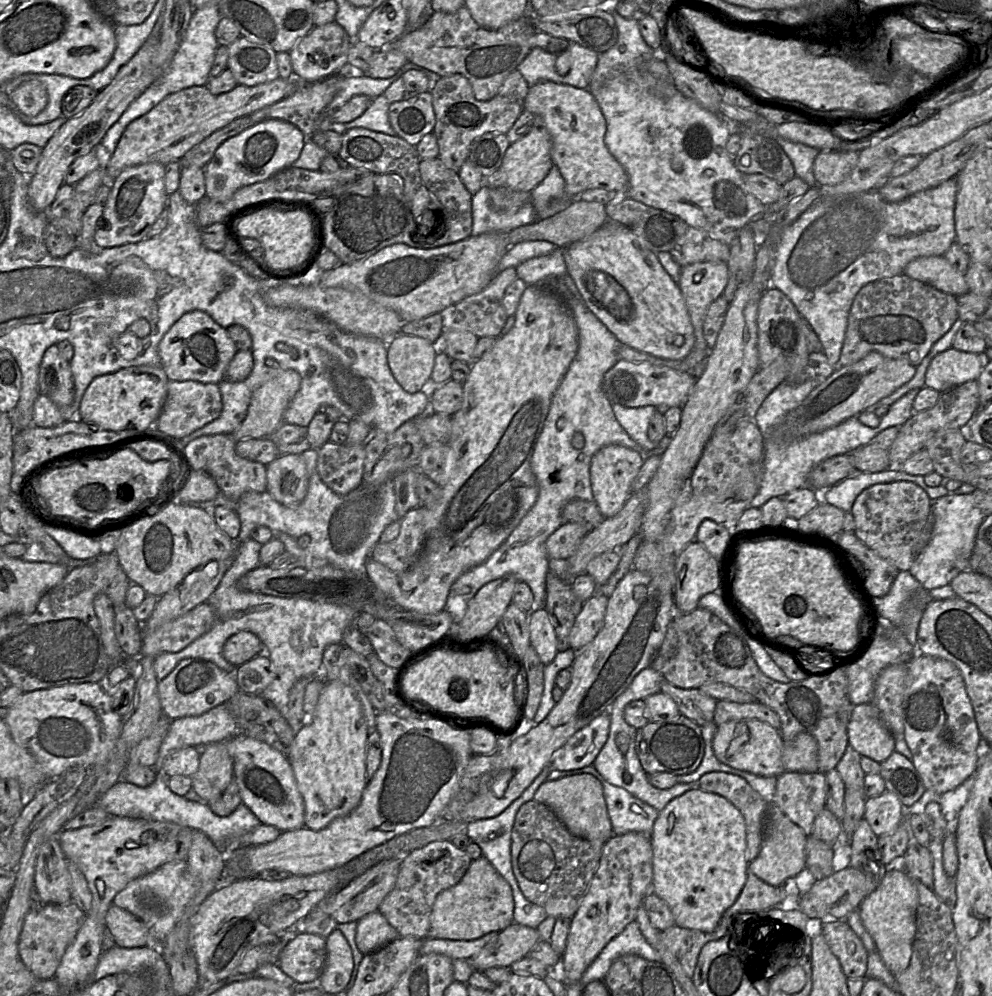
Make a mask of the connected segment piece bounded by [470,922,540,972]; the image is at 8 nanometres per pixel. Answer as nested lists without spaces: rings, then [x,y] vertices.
[[[513,922],[474,955],[470,962],[474,970],[481,972],[491,967],[509,968],[526,957],[539,940],[536,928]]]

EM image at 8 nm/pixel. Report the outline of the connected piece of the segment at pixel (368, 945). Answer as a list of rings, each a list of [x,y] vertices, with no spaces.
[[[380,911],[372,912],[358,921],[356,944],[364,954],[371,954],[400,935]]]

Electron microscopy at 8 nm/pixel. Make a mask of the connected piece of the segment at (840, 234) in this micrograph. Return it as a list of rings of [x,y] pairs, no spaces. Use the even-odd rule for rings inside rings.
[[[951,178],[940,185],[920,191],[900,202],[885,201],[877,189],[867,192],[853,194],[840,199],[820,199],[812,204],[805,212],[803,212],[792,224],[784,229],[779,247],[777,249],[775,265],[770,276],[770,284],[772,287],[782,291],[795,305],[797,311],[812,327],[817,334],[829,363],[837,367],[845,339],[845,333],[848,325],[848,316],[859,290],[868,283],[890,278],[904,273],[905,267],[914,259],[919,257],[943,256],[949,247],[956,241],[955,232],[955,204],[957,195],[957,180]]]

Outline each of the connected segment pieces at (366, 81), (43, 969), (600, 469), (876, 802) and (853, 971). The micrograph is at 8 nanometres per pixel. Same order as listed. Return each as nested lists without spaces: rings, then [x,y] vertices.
[[[406,70],[399,74],[394,74],[389,78],[371,78],[360,71],[348,73],[347,77],[340,82],[340,88],[333,100],[323,112],[326,112],[327,116],[331,117],[334,110],[343,106],[355,95],[366,95],[374,99],[382,95],[385,90],[405,72]]]
[[[74,901],[67,904],[44,904],[40,909],[30,909],[26,914],[23,928],[19,937],[18,952],[24,965],[39,980],[49,980],[54,978],[61,960],[71,945],[79,929],[86,920],[86,912]]]
[[[618,444],[604,446],[592,456],[590,481],[593,500],[604,518],[612,517],[622,510],[632,493],[632,483],[644,461],[644,454]]]
[[[890,791],[866,799],[864,819],[879,837],[894,831],[903,820],[904,806]]]
[[[846,920],[821,922],[819,932],[831,952],[838,958],[847,978],[866,978],[868,962],[866,948]]]

